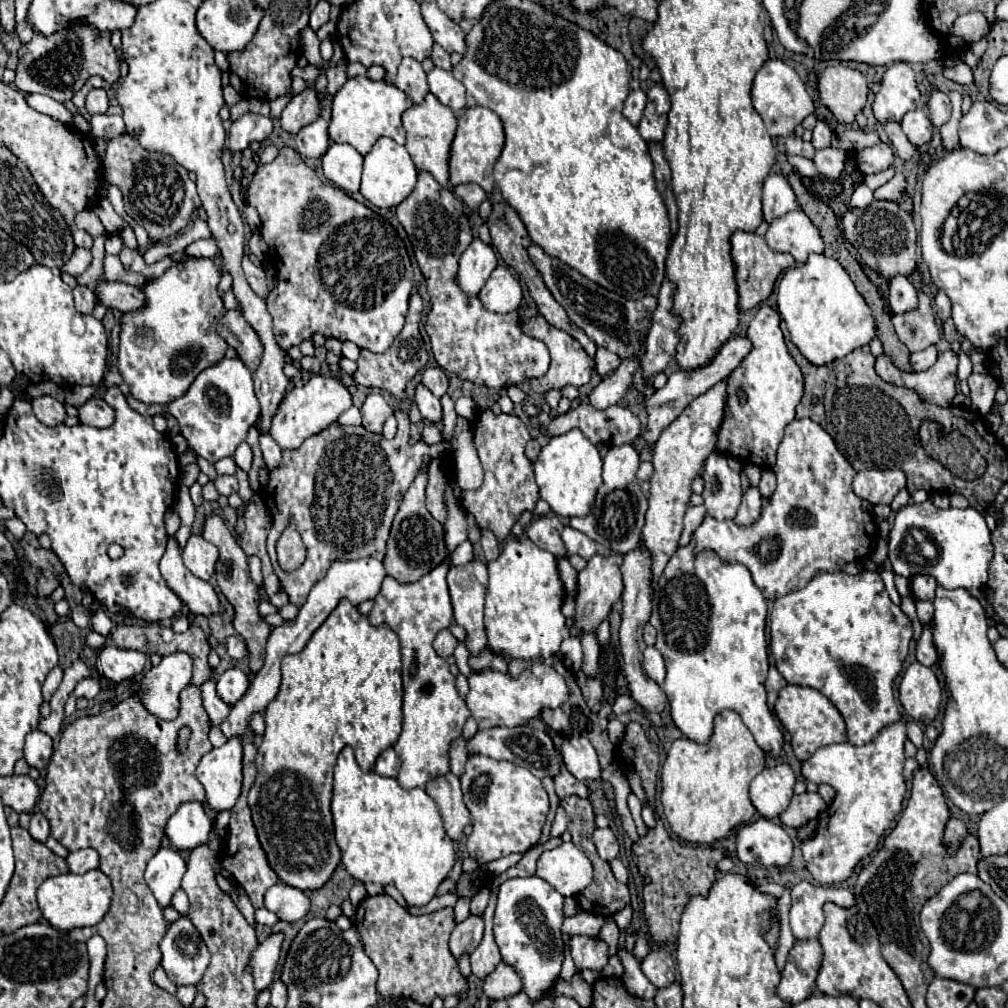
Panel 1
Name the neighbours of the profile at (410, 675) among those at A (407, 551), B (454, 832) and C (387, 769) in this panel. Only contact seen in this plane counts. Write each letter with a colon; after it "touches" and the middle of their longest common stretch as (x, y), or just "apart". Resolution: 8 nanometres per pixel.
A: touches (415, 580)
B: touches (435, 778)
C: touches (400, 760)

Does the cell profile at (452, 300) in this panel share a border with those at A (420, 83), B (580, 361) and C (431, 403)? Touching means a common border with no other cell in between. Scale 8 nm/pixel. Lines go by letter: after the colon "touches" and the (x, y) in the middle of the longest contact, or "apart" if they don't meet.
A: apart
B: touches (544, 344)
C: apart

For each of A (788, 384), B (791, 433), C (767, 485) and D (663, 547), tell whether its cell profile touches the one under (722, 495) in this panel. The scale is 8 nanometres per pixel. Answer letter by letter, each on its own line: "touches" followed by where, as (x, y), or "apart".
A: touches (723, 453)
B: touches (719, 520)
C: apart
D: touches (705, 460)

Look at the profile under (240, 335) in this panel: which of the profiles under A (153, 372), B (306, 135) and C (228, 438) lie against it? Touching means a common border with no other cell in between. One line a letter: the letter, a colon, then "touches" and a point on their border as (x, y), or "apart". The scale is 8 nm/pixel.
A: touches (217, 332)
B: apart
C: touches (244, 363)

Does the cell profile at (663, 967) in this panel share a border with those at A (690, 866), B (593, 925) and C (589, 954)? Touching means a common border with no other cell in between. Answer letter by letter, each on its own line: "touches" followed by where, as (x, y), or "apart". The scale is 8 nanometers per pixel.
A: touches (659, 945)
B: apart
C: apart

